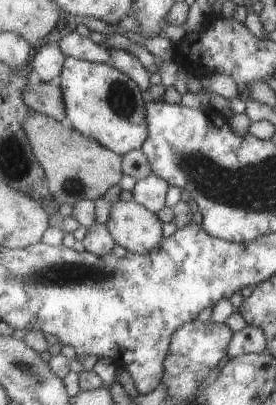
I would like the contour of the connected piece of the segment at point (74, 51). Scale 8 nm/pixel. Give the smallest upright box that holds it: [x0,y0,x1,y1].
[59,31,114,64]

